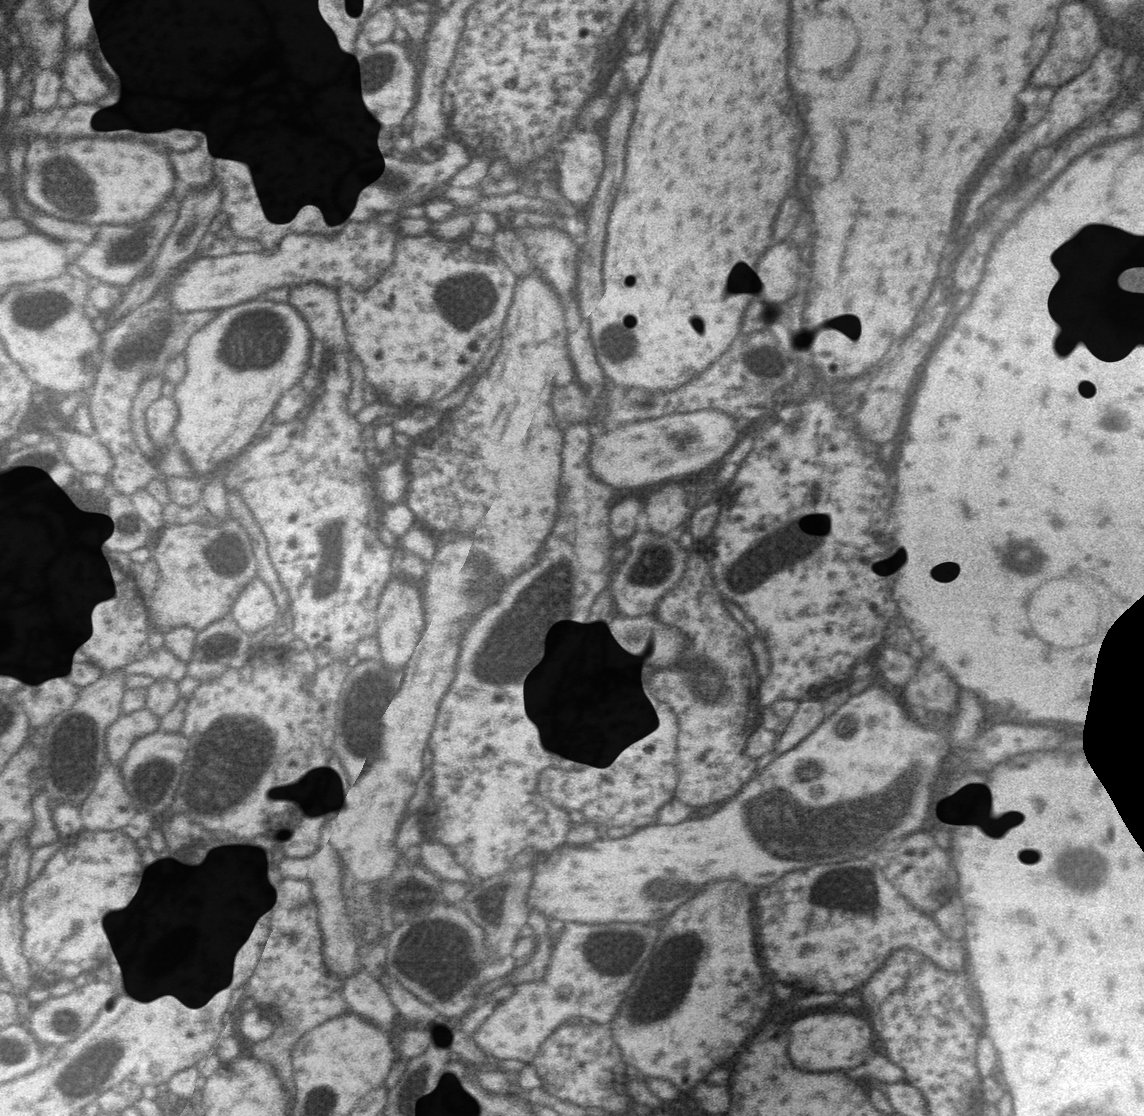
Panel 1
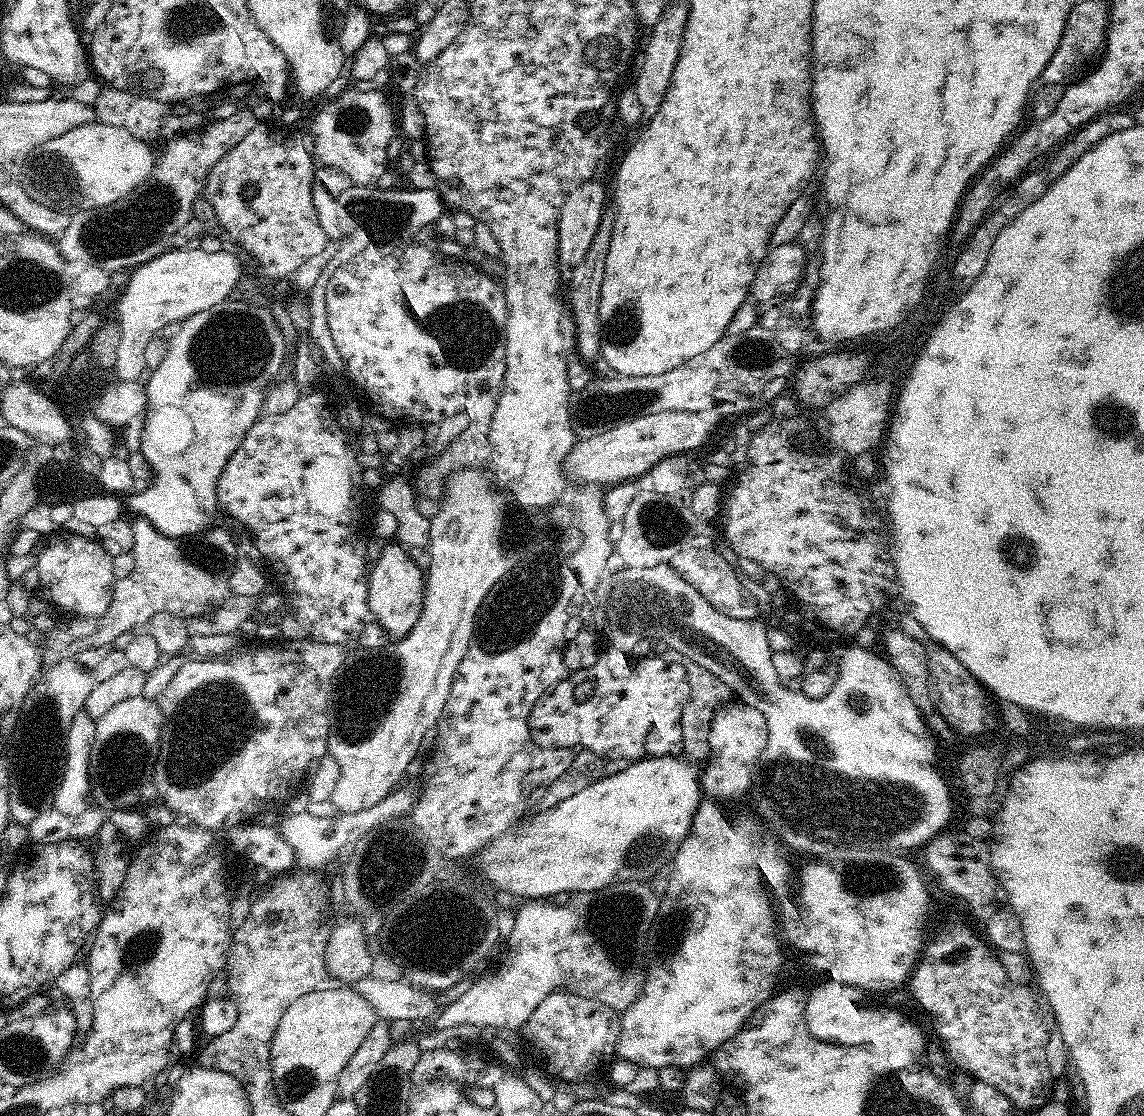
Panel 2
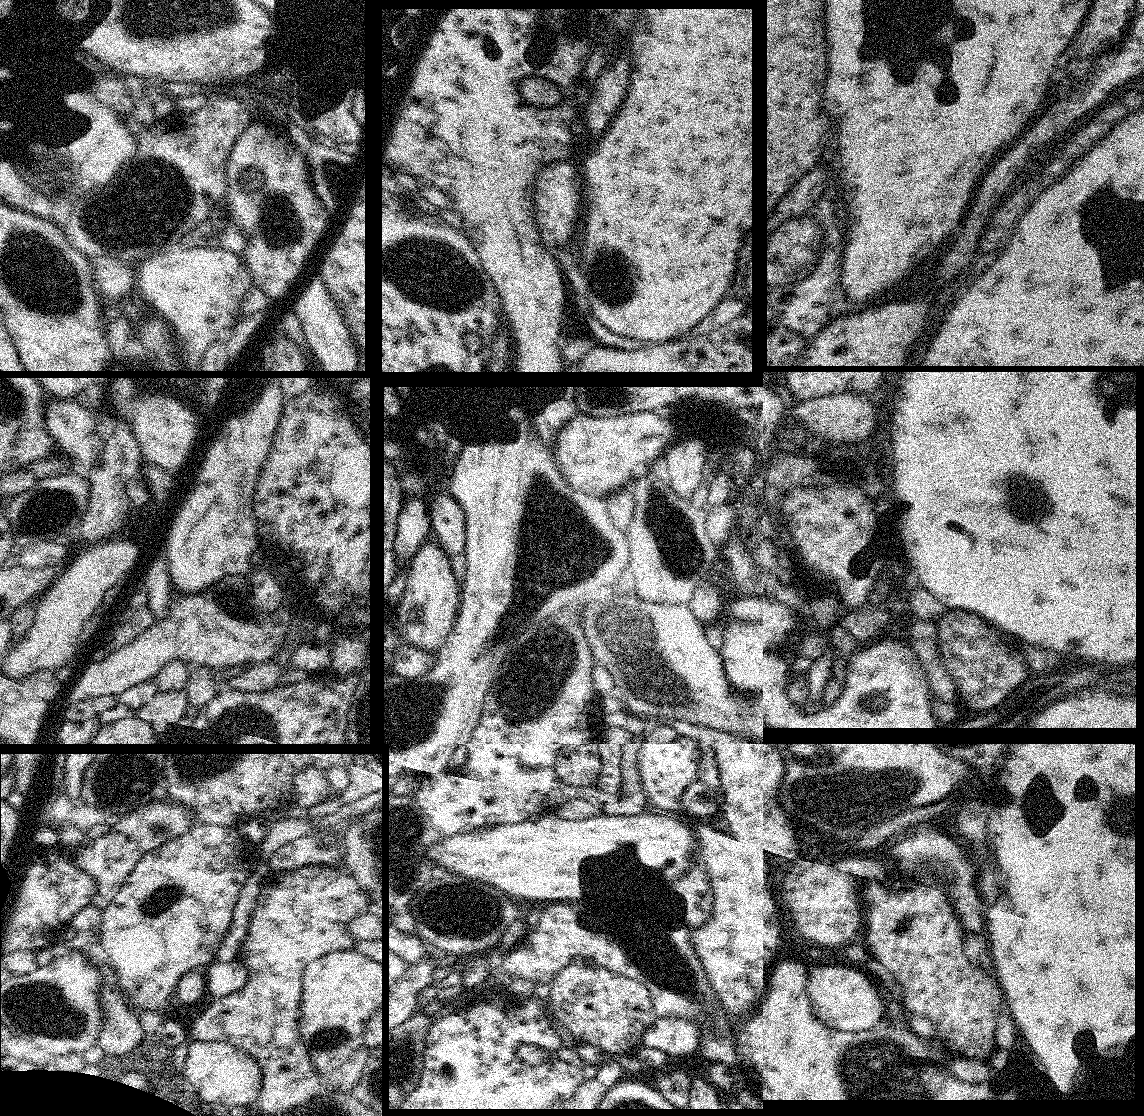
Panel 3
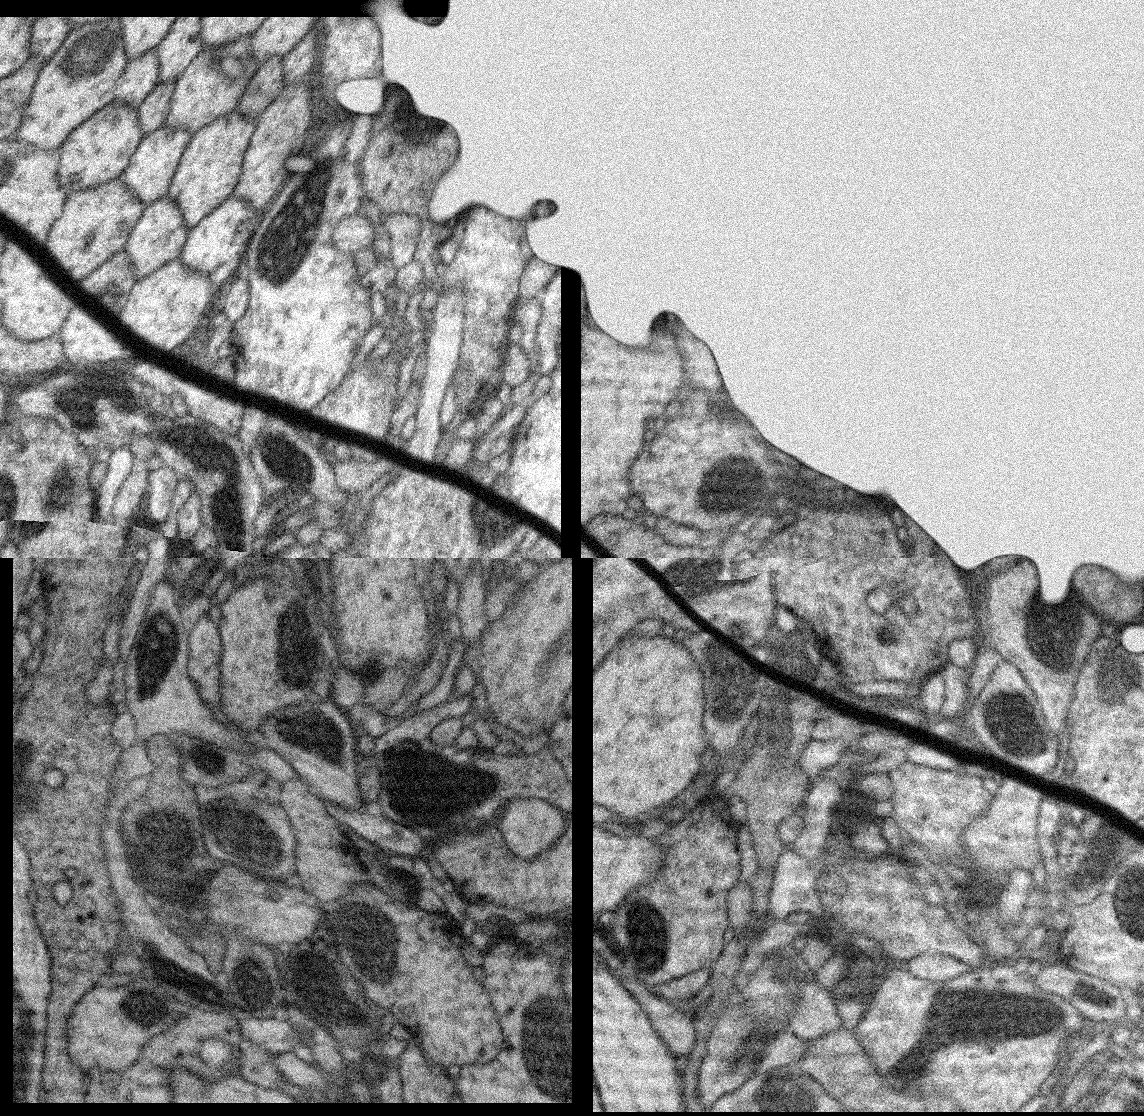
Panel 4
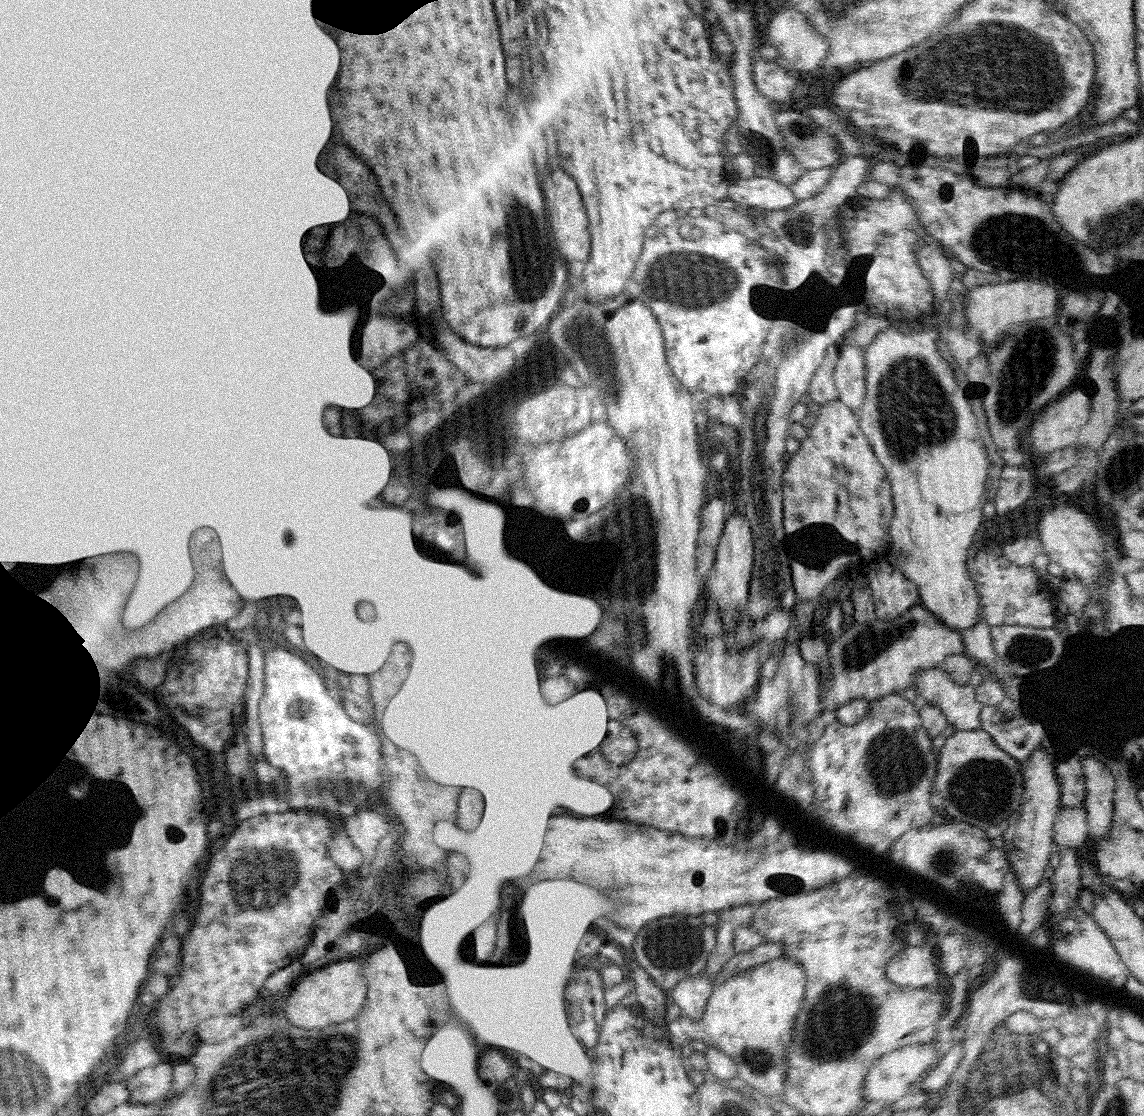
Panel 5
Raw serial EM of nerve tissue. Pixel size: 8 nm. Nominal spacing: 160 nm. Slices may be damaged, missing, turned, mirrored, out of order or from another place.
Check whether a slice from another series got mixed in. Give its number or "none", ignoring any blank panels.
4

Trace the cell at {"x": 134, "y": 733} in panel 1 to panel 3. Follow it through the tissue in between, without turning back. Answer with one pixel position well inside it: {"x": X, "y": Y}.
{"x": 165, "y": 708}

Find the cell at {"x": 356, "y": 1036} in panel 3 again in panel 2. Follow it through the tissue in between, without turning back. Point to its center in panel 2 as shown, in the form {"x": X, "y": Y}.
{"x": 317, "y": 1034}

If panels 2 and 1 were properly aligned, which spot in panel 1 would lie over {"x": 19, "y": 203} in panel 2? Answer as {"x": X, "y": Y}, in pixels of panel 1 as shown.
{"x": 31, "y": 209}

